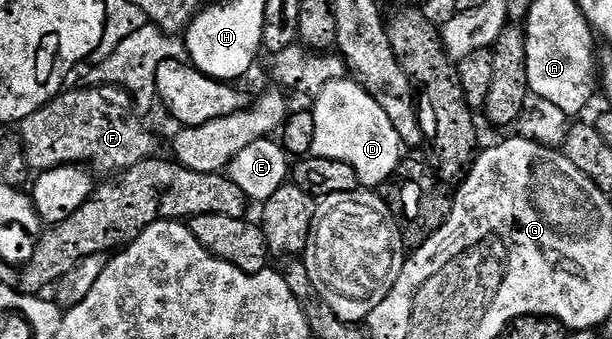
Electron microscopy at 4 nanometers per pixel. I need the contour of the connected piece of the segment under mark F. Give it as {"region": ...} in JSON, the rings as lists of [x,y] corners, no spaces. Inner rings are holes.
{"region":[[[87,85],[81,88],[81,91],[65,90],[30,117],[20,120],[18,134],[24,143],[24,156],[33,172],[91,165],[97,172],[123,173],[143,159],[153,158],[152,135],[144,128],[145,120],[137,114],[133,98],[125,90]]]}

